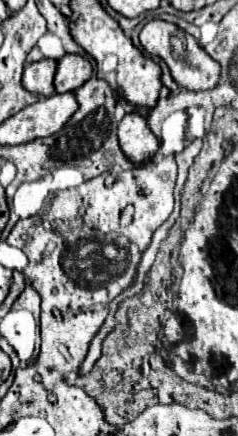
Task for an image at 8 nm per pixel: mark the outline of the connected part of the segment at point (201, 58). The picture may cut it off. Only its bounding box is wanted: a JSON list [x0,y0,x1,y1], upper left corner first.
[140,20,220,90]

